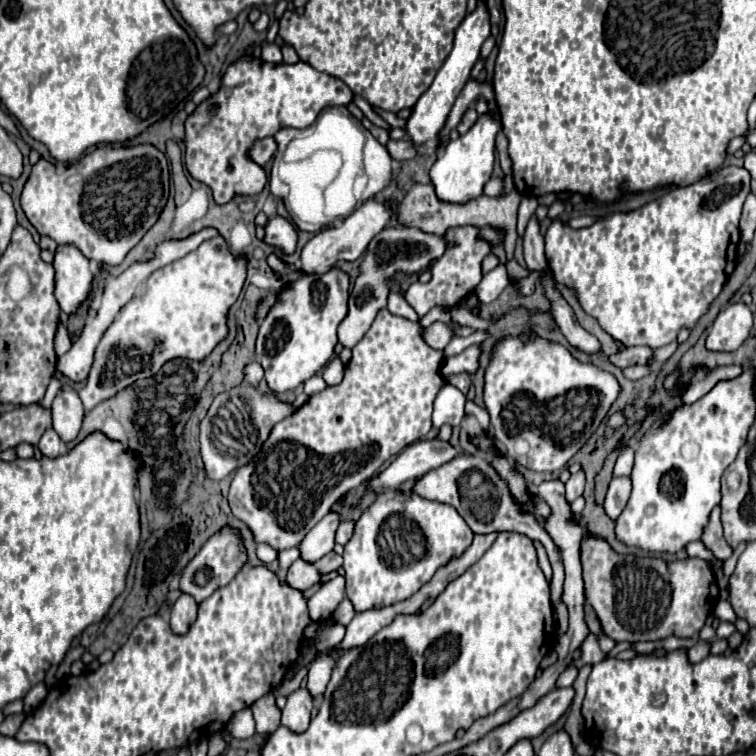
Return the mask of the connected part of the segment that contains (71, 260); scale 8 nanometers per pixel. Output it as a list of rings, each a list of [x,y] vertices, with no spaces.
[[[72,244],[66,246],[58,246],[56,256],[54,256],[54,270],[56,270],[56,300],[60,304],[60,308],[66,314],[74,314],[90,296],[92,290],[92,282],[94,282],[94,274],[90,272],[90,262],[88,258]]]

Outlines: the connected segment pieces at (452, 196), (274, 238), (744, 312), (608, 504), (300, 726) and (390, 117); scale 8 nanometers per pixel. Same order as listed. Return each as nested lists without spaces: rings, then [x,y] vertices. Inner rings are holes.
[[[484,114],[478,118],[478,122],[468,130],[468,134],[460,136],[458,140],[452,140],[444,154],[438,156],[436,164],[430,170],[430,182],[436,190],[438,200],[448,204],[466,204],[478,196],[482,196],[484,184],[492,176],[494,168],[494,138],[500,130],[500,124],[490,118],[490,114]]]
[[[272,216],[266,226],[264,242],[282,254],[292,254],[296,250],[296,228],[282,216]]]
[[[730,304],[720,310],[718,318],[710,326],[710,334],[706,340],[708,350],[718,352],[734,352],[752,330],[752,310],[744,304]]]
[[[614,476],[612,478],[610,488],[606,492],[606,502],[604,502],[604,510],[612,520],[616,520],[620,516],[620,512],[624,510],[630,490],[632,490],[632,484],[630,484],[628,476],[618,476],[618,478]]]
[[[298,688],[288,696],[288,702],[282,710],[282,726],[288,730],[300,734],[308,730],[310,724],[310,712],[312,712],[312,696],[308,694],[306,688]]]
[[[374,108],[373,110],[381,116],[388,124],[390,124],[392,127],[398,127],[398,128],[404,128],[406,124],[405,119],[398,118],[397,114],[392,112],[386,112],[380,108]]]

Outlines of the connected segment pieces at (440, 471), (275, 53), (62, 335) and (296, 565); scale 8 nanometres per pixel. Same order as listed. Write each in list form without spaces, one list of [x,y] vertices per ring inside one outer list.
[[[462,454],[452,458],[450,462],[442,464],[440,468],[434,468],[432,472],[424,474],[416,486],[414,492],[428,498],[428,500],[436,500],[436,502],[444,502],[454,506],[460,516],[466,520],[466,524],[472,528],[474,534],[490,534],[490,532],[520,532],[526,534],[532,540],[540,540],[548,552],[550,564],[552,564],[552,582],[550,582],[550,598],[552,598],[552,608],[554,620],[556,623],[558,635],[564,634],[568,628],[568,610],[566,604],[562,602],[562,584],[564,584],[564,566],[562,560],[558,556],[556,544],[554,540],[548,536],[548,532],[540,526],[540,522],[536,520],[534,514],[524,514],[520,510],[520,506],[512,500],[508,484],[496,474],[496,470],[488,464],[484,464],[488,460],[470,456],[470,454]]]
[[[262,44],[262,60],[264,62],[272,62],[272,64],[280,64],[282,62],[282,52],[276,44]]]
[[[62,324],[58,326],[58,332],[56,332],[56,340],[54,340],[54,344],[56,344],[56,354],[58,354],[58,356],[62,356],[64,352],[68,352],[70,346],[72,346],[70,334],[66,332],[66,328],[64,328]]]
[[[298,558],[288,568],[286,582],[288,582],[288,586],[304,592],[304,590],[308,590],[308,588],[312,588],[314,584],[320,582],[320,574],[318,574],[318,570],[316,570],[314,564],[308,564],[308,562],[304,562],[304,560]]]

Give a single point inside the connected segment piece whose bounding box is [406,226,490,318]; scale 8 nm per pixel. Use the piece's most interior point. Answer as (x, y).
(457, 273)

